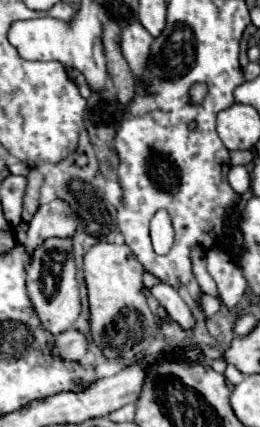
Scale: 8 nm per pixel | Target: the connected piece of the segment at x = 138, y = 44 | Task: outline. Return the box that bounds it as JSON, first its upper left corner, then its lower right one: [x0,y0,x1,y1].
[120,22,154,78]

